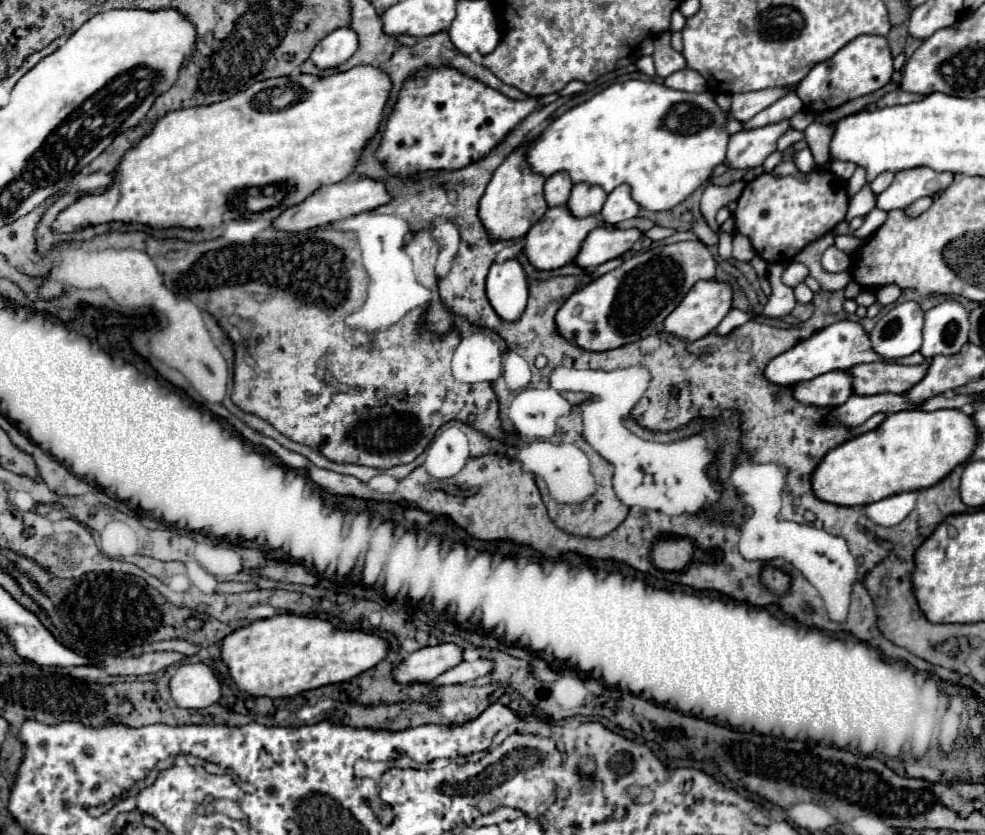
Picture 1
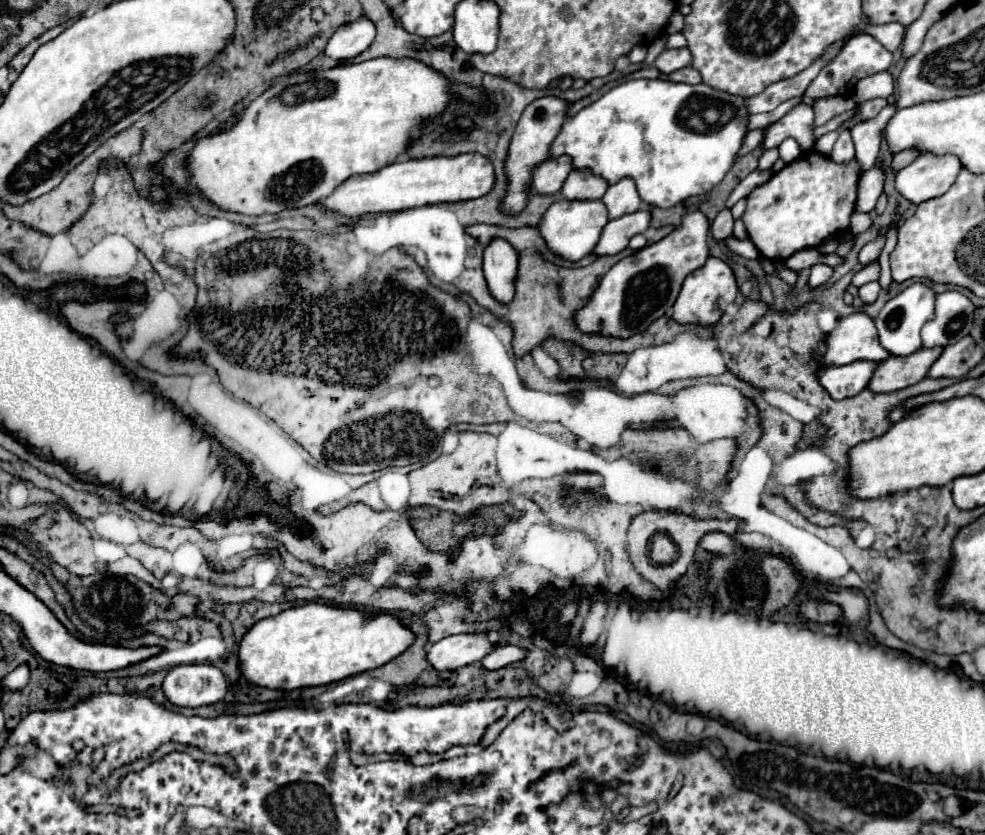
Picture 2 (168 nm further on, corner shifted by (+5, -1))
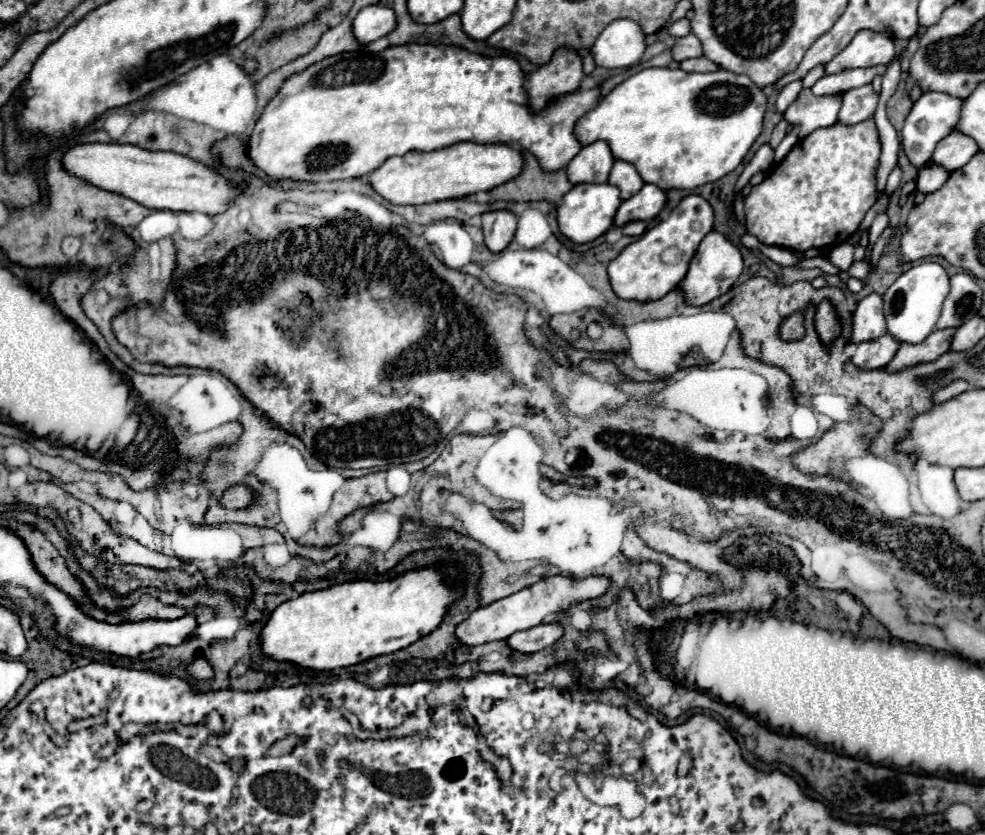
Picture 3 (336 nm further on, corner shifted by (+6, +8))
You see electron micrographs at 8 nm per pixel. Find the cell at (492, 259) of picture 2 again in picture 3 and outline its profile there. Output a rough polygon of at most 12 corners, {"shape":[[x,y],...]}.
{"shape":[[510,211],[482,215],[484,243],[504,251],[516,233]]}

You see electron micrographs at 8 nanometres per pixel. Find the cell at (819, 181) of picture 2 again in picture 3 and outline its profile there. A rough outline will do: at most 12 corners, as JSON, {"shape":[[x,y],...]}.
{"shape":[[874,119],[816,129],[744,199],[792,251],[848,241],[876,203]]}

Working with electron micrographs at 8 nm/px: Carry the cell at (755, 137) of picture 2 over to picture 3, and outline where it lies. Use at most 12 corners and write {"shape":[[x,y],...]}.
{"shape":[[792,81],[782,89],[774,105],[776,113],[798,97],[802,81]]}

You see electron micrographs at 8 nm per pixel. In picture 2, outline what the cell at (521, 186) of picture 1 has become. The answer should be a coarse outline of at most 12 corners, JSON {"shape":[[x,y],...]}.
{"shape":[[533,100],[515,128],[503,210],[525,206],[533,166],[549,148],[571,102]]}

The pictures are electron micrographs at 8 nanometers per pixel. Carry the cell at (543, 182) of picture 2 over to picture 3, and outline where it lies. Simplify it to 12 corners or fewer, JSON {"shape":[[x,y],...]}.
{"shape":[[394,45],[290,75],[246,143],[276,181],[458,141],[582,145],[600,89],[532,115],[512,57]]}

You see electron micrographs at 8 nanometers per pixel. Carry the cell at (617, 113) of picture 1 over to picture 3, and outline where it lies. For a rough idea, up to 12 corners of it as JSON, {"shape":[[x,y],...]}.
{"shape":[[642,69],[584,117],[644,183],[734,171],[764,93],[730,71]]}

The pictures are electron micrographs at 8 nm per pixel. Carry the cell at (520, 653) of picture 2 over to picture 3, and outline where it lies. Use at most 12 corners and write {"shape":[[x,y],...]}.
{"shape":[[556,623],[516,631],[506,639],[518,653],[552,647],[562,635]]}

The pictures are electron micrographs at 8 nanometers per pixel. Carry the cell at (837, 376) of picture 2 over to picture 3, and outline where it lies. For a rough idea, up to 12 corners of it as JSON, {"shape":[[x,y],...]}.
{"shape":[[890,335],[858,343],[852,363],[882,369],[900,347]]}

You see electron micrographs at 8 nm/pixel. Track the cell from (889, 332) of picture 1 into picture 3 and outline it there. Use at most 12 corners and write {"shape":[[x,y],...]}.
{"shape":[[938,263],[910,267],[884,293],[888,333],[922,343],[948,295]]}

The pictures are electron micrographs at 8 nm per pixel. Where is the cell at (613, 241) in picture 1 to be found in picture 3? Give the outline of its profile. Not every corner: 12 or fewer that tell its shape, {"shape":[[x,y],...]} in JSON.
{"shape":[[646,183],[622,201],[614,227],[654,219],[666,205],[666,193]]}

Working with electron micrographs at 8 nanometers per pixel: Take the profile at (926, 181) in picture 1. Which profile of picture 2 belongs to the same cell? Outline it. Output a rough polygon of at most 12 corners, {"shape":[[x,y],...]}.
{"shape":[[921,154],[897,172],[913,204],[945,194],[963,164],[953,154]]}

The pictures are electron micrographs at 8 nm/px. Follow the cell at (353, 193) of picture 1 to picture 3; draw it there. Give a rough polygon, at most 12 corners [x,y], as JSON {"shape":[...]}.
{"shape":[[460,141],[364,177],[394,205],[490,191],[522,169],[510,145]]}

